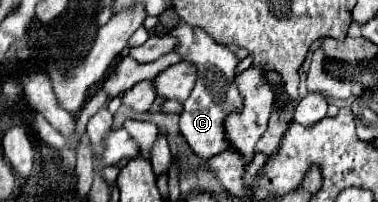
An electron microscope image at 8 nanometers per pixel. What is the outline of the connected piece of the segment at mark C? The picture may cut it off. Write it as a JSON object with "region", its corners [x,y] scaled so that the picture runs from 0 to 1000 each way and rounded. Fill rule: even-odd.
{"region":[[[474,99],[474,119],[458,149],[447,149],[442,168],[468,188],[468,228],[458,238],[458,257],[479,277],[479,307],[495,307],[521,337],[521,396],[516,396],[505,475],[495,485],[495,505],[484,525],[474,634],[479,634],[479,663],[489,673],[495,713],[505,723],[505,743],[526,782],[548,792],[606,733],[606,713],[595,703],[595,673],[590,673],[590,594],[606,545],[638,535],[638,475],[627,455],[627,426],[616,426],[622,327],[632,297],[601,228],[574,218],[537,139],[516,139],[516,129],[495,119],[489,99]]]}

